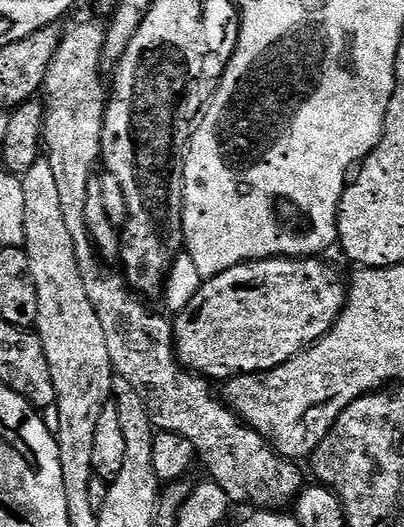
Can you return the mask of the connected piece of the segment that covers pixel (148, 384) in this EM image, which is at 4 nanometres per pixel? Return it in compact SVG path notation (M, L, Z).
M78 21L69 30L63 32L62 42L56 47L56 55L52 55L52 63L46 72L46 81L41 92L46 93L46 126L42 129L44 159L52 167L56 187L60 194L60 207L64 224L68 227L68 235L72 235L72 247L76 247L76 259L80 267L80 279L84 279L84 291L88 291L88 299L92 307L96 307L96 315L100 319L100 327L104 327L104 343L108 343L108 355L112 359L112 367L117 376L123 377L132 387L137 389L140 399L144 399L150 420L155 430L163 433L184 435L188 443L192 443L195 454L206 464L209 480L215 481L230 497L231 502L247 501L258 511L282 511L287 508L302 492L304 480L295 462L289 457L281 457L274 446L251 429L221 396L210 390L211 382L207 378L191 373L183 367L174 352L174 326L171 318L161 317L154 309L149 309L147 302L139 294L133 292L129 281L121 272L113 273L99 260L98 252L90 238L85 211L87 210L88 191L94 177L94 164L102 161L102 132L106 118L108 100L107 86L102 86L102 65L104 66L104 43L106 42L106 25L98 21Z

